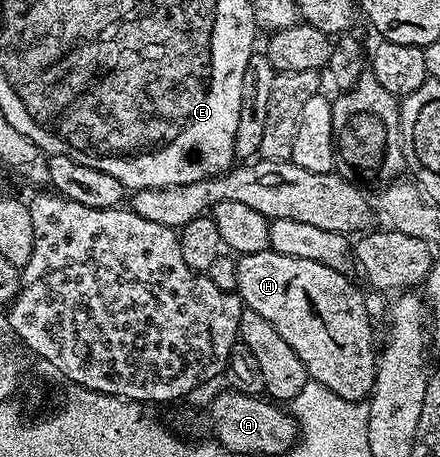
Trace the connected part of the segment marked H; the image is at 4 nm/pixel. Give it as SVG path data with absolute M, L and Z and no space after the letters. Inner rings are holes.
M274 249L255 253L244 253L237 258L238 286L236 292L247 309L264 315L268 323L280 331L284 343L300 355L309 380L328 387L341 399L365 402L374 389L376 368L376 345L374 349L374 329L370 326L370 309L362 298L362 293L353 285L351 278L340 271L325 266L313 259L300 259L293 255L278 254Z

